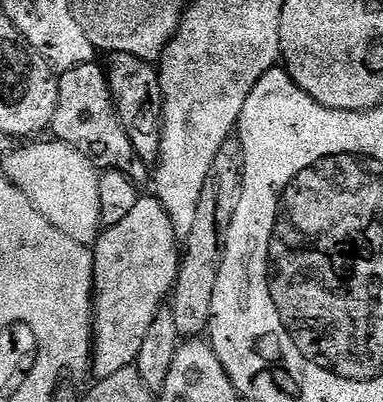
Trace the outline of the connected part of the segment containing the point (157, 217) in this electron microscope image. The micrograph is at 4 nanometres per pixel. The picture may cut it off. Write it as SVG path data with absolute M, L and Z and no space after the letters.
M156 197L138 198L135 209L131 209L131 214L123 221L119 221L119 225L111 225L104 228L101 234L97 236L96 243L93 244L91 250L93 253L93 293L91 300L91 351L93 347L93 371L97 379L106 379L111 377L111 373L119 373L119 369L124 367L132 367L136 364L139 357L139 349L142 348L143 341L147 338L148 330L158 310L163 307L167 296L172 292L173 286L177 284L177 274L181 268L182 248L179 246L179 240L175 229L171 225L171 217L167 213L167 209L163 209L161 202Z

